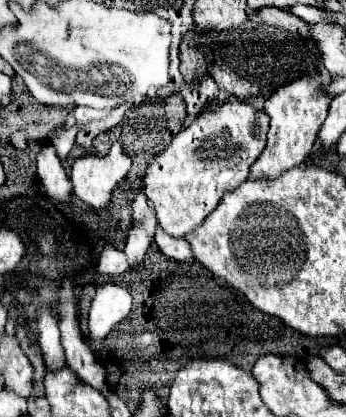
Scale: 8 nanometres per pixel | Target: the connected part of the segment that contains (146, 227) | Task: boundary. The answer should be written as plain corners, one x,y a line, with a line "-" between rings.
139,194
139,198
133,200
133,228
129,232
127,244
123,248
123,254
129,262
129,268
135,268
143,262
143,256
153,242
155,236
155,226
157,226
157,216
155,212
147,206
147,196

